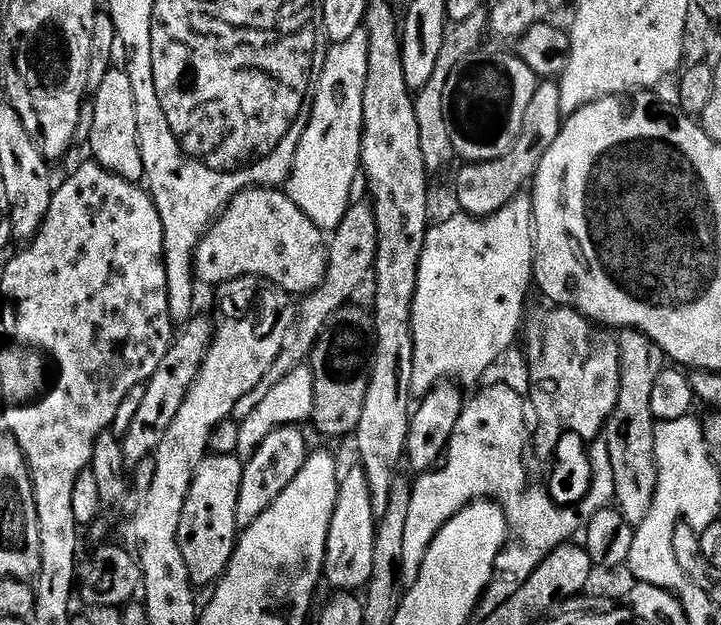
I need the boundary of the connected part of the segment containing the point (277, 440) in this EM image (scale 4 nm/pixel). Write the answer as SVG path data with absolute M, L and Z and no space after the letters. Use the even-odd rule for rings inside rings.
M300 426L274 430L274 434L270 434L266 442L262 442L262 446L258 446L258 450L246 461L242 474L242 486L238 494L237 529L248 528L258 518L262 518L262 514L270 510L278 494L282 494L282 490L286 490L286 486L290 486L290 482L298 478L298 470L302 470L302 466L308 461L310 455L310 447L308 448L308 440L304 437L304 430Z

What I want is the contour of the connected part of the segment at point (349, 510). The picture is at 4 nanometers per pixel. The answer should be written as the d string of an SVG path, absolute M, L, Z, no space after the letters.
M353 466L340 478L340 489L334 506L334 514L328 531L326 554L324 555L323 583L337 588L337 593L352 594L355 588L364 590L371 578L373 569L374 544L377 521L372 514L372 503L366 486L364 470Z

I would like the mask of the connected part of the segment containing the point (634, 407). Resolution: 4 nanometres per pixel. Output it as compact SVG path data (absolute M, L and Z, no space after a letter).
M636 328L623 329L619 333L618 343L620 389L614 410L604 423L602 444L609 452L610 465L614 472L615 507L628 524L639 526L653 513L657 497L654 434L658 422L652 417L650 397L658 374L666 367L666 357L664 351L647 334Z

